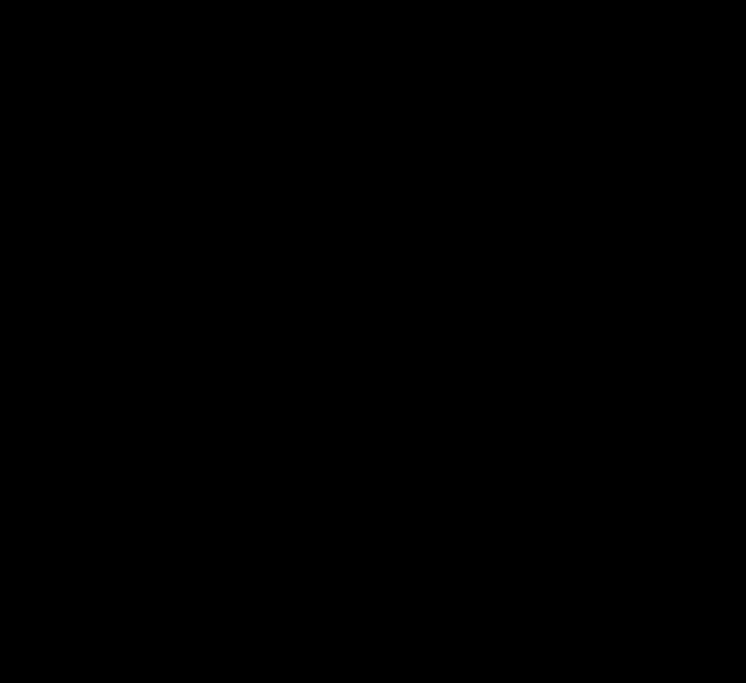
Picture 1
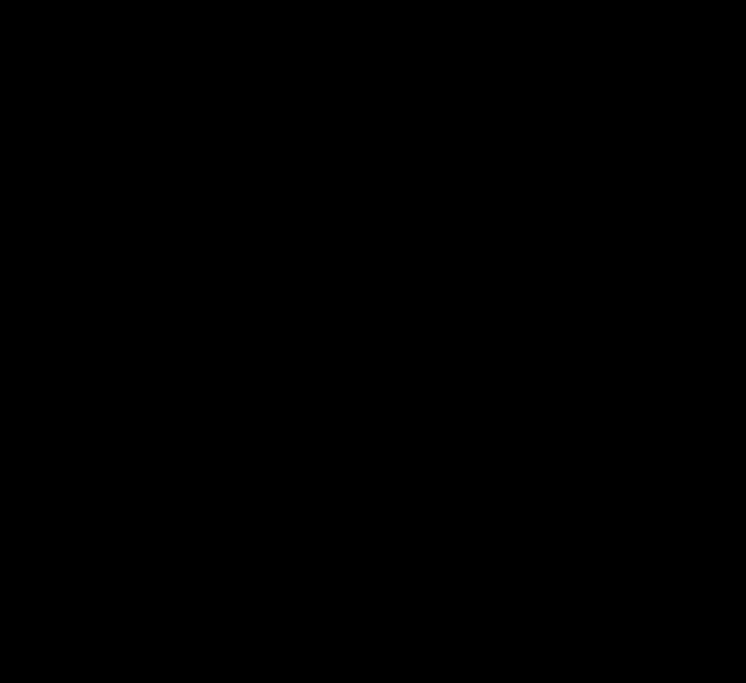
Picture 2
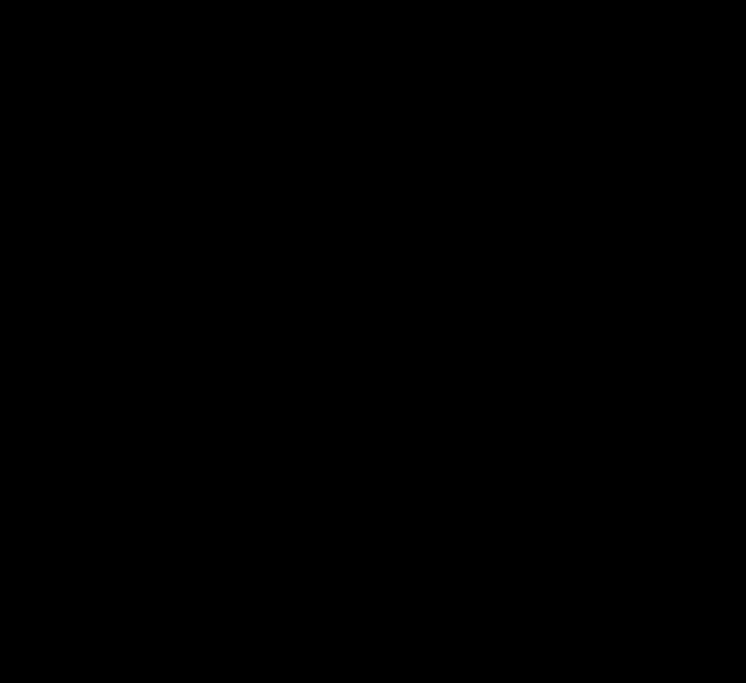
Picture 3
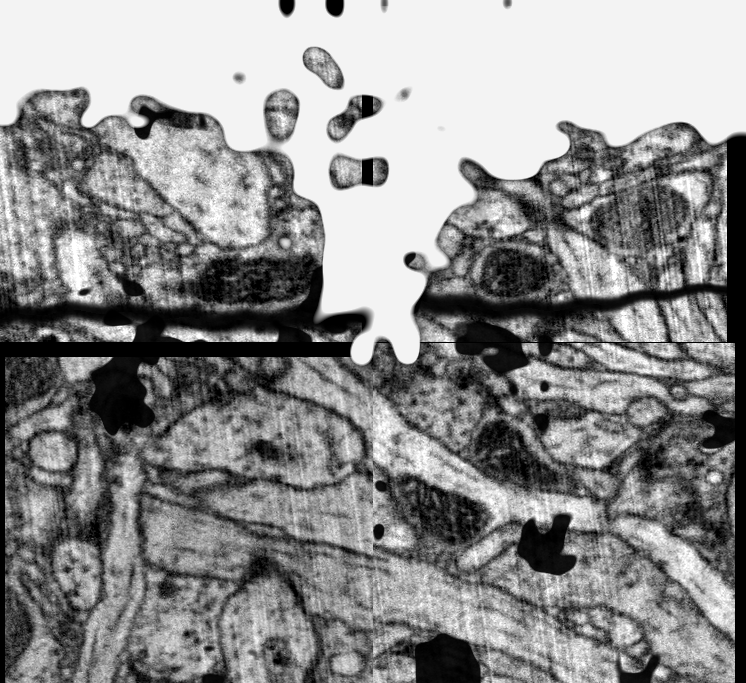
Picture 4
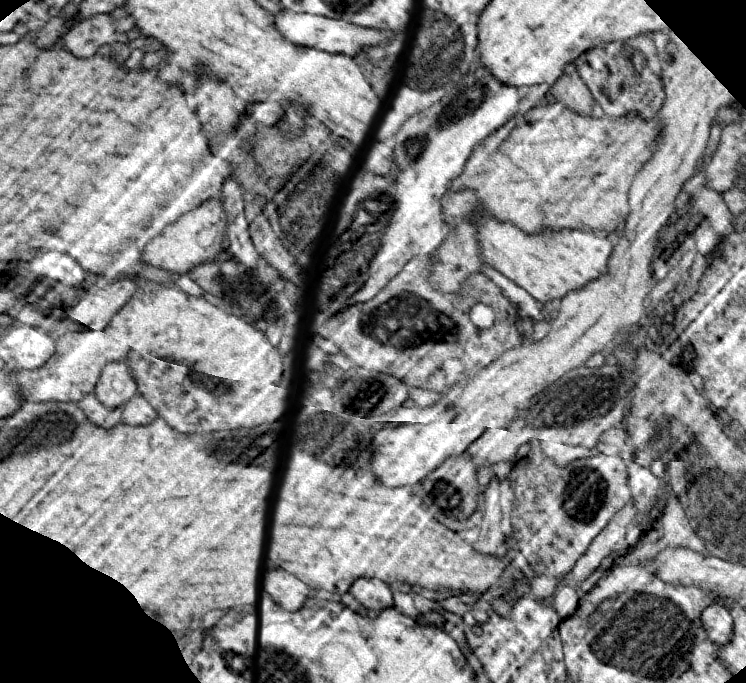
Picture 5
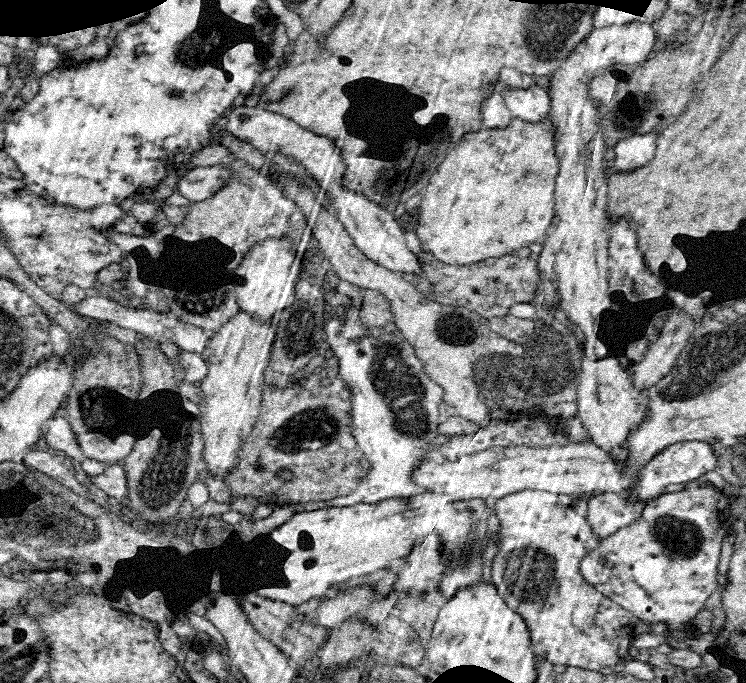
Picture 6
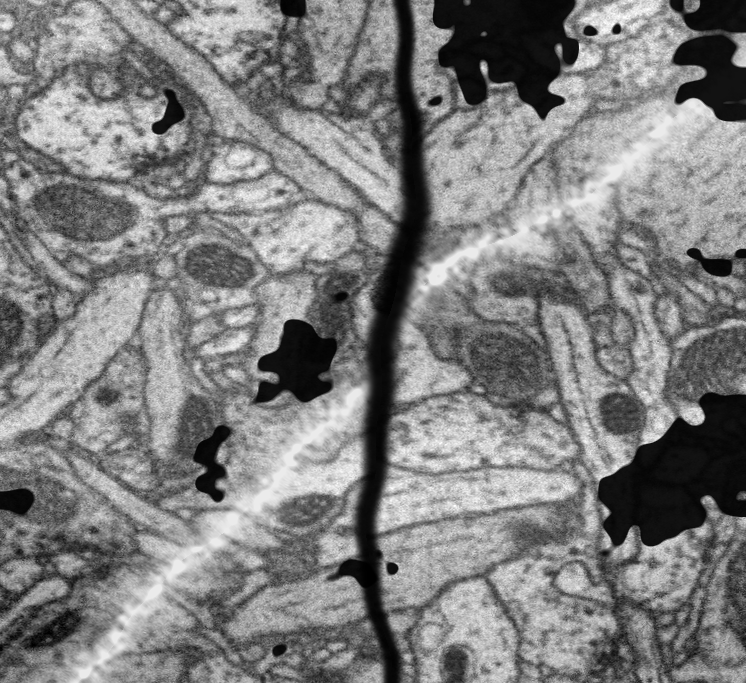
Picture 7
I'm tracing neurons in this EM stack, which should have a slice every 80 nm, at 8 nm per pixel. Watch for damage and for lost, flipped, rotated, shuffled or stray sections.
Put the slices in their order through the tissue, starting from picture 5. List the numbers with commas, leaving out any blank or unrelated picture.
5, 6, 7, 4

